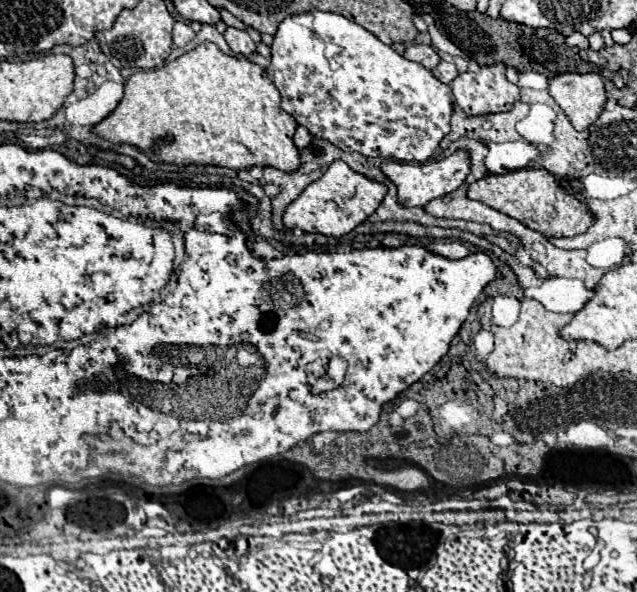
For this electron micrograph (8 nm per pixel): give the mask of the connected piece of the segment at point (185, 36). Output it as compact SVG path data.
M175 22L173 26L173 44L175 46L185 46L193 36L195 32L187 22Z

